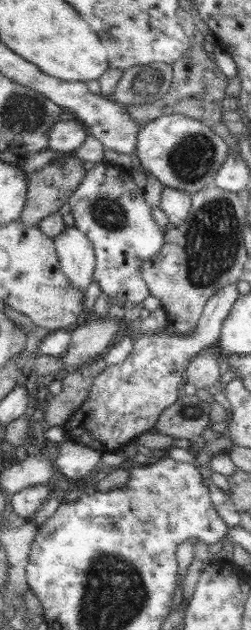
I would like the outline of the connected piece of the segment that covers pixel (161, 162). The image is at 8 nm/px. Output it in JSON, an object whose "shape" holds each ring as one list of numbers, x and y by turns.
{"shape":[[162,114,141,126,134,151,144,171,149,171,163,187,173,187,192,195,214,184,214,176,228,152,228,144,206,124,180,114]]}

